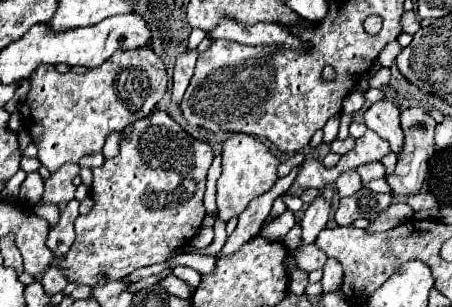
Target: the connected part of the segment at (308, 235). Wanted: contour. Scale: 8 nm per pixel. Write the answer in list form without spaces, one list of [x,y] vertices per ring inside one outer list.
[[[317,197],[309,209],[305,211],[305,217],[301,219],[301,245],[311,245],[321,229],[325,229],[329,221],[329,203],[323,197]]]

